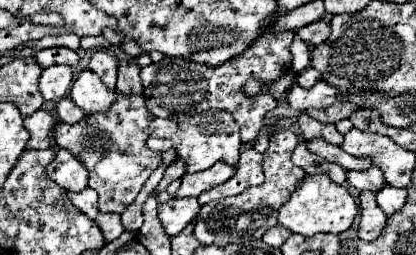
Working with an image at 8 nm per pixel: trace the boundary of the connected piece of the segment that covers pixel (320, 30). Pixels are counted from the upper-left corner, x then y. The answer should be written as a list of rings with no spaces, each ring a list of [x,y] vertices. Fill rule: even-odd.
[[[316,21],[316,23],[308,25],[308,27],[296,29],[294,33],[296,33],[302,41],[306,41],[310,47],[316,47],[316,45],[320,45],[322,41],[328,39],[328,35],[330,35],[330,25],[328,25],[326,21]]]

